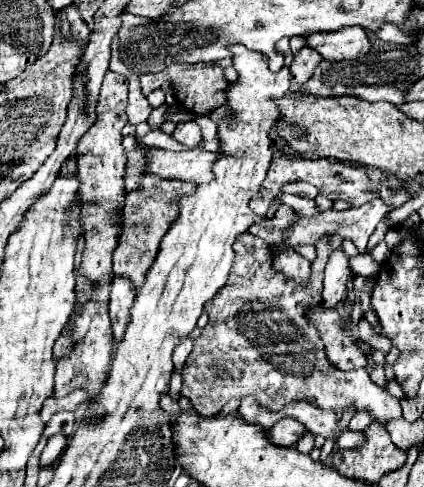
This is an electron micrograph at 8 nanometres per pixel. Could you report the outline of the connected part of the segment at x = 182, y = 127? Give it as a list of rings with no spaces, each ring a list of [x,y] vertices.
[[[194,120],[186,122],[176,122],[176,130],[172,132],[172,138],[178,140],[184,146],[198,146],[202,136],[200,136],[200,126]]]

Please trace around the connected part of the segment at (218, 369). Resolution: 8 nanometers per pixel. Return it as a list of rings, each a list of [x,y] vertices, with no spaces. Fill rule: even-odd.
[[[248,232],[238,236],[238,240],[234,244],[236,258],[234,258],[234,264],[232,264],[232,270],[228,276],[228,284],[206,304],[206,312],[208,312],[210,320],[202,328],[202,334],[194,340],[194,348],[182,368],[182,392],[180,394],[192,402],[192,406],[198,414],[214,416],[216,412],[220,412],[220,408],[230,398],[244,398],[244,396],[252,396],[260,406],[264,406],[272,412],[280,410],[282,406],[286,406],[292,400],[304,400],[304,396],[300,396],[300,376],[308,374],[306,380],[310,380],[310,384],[314,388],[314,396],[308,394],[308,402],[312,402],[322,409],[346,410],[346,408],[354,406],[358,412],[366,410],[370,416],[374,416],[382,424],[398,420],[402,416],[400,400],[390,396],[388,392],[384,392],[384,388],[376,386],[370,380],[366,368],[342,372],[326,360],[324,344],[320,342],[316,328],[308,322],[308,318],[304,314],[312,304],[318,304],[322,300],[320,292],[322,292],[324,266],[328,262],[330,252],[338,250],[340,244],[342,244],[340,236],[324,236],[316,244],[318,256],[312,262],[310,280],[306,284],[296,284],[296,282],[284,278],[282,274],[274,272],[272,252],[262,238],[248,234]]]

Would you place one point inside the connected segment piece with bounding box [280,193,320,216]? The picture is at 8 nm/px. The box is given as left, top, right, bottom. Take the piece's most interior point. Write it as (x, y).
(304, 207)

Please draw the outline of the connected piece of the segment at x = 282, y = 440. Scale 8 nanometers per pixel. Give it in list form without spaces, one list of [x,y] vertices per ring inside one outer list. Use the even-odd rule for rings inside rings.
[[[282,418],[270,430],[266,430],[266,436],[276,446],[292,446],[300,438],[302,432],[304,432],[304,426],[298,420],[294,420],[294,418]]]

